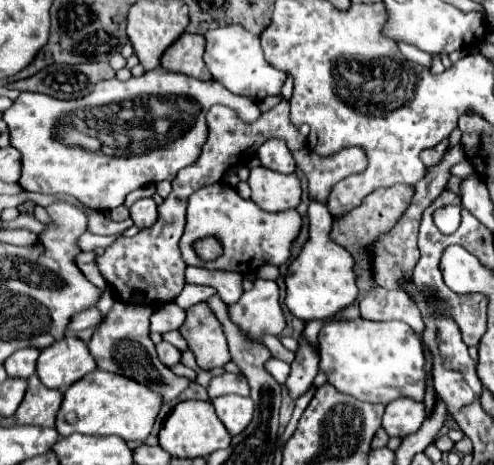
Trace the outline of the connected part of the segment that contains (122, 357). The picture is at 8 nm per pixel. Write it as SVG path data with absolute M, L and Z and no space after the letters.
M116 300L112 310L106 314L104 322L98 326L92 340L88 342L88 348L100 370L134 378L152 388L154 392L160 392L164 396L164 402L168 402L174 400L180 392L184 392L192 380L176 376L168 366L164 366L158 360L154 342L150 340L150 316L152 316L150 306L126 304Z

